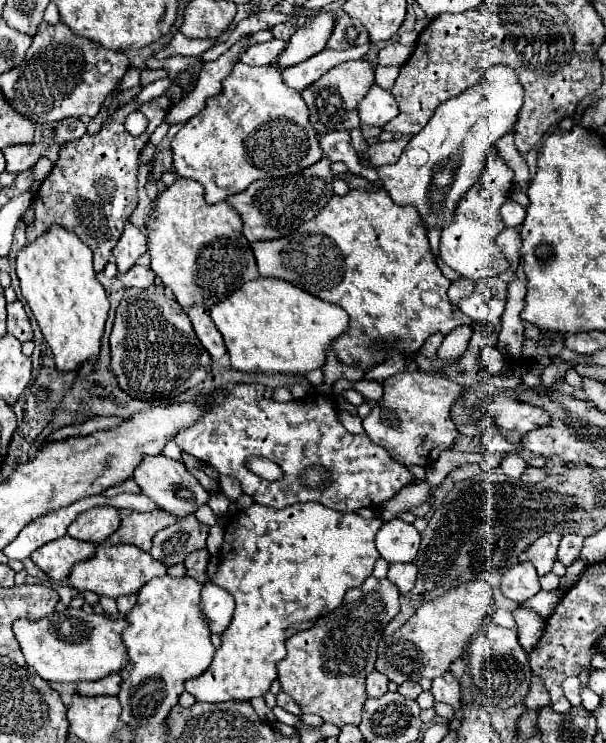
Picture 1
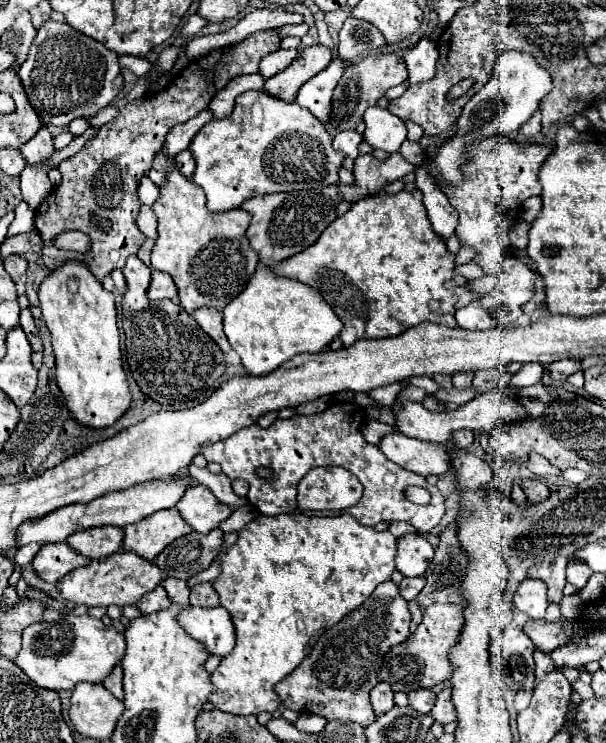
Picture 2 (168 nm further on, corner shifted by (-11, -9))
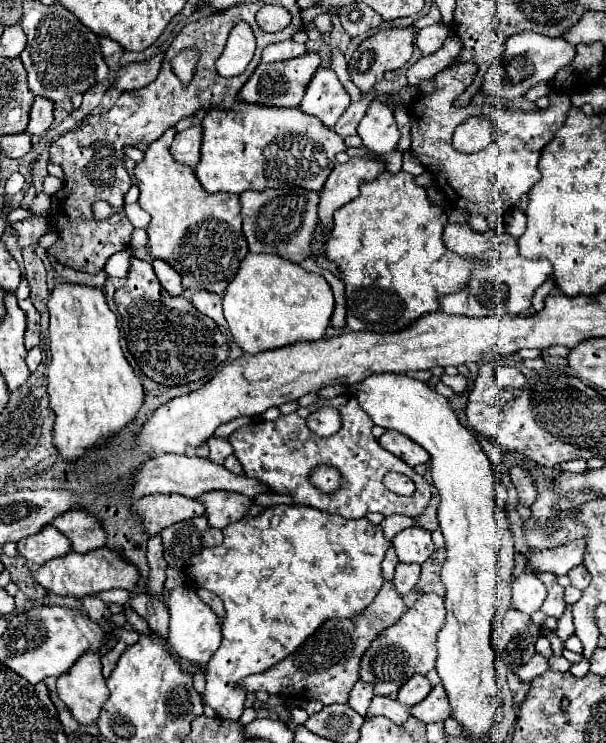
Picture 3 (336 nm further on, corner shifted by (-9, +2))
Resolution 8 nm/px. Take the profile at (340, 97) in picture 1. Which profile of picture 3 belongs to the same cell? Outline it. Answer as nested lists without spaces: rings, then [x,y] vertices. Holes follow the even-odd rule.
[[[406,26],[406,28],[388,28],[388,30],[380,30],[376,34],[372,34],[370,38],[366,38],[352,54],[350,58],[350,76],[352,82],[362,90],[362,92],[370,92],[372,86],[384,78],[386,70],[398,70],[402,66],[406,66],[406,62],[412,56],[414,50],[414,36],[416,36],[416,28],[414,26]]]

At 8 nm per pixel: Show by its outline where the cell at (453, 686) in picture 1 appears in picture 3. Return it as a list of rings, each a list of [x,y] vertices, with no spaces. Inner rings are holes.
[[[442,684],[434,686],[432,692],[422,702],[410,708],[410,714],[424,724],[446,720],[450,716],[450,702],[448,702],[444,686]]]

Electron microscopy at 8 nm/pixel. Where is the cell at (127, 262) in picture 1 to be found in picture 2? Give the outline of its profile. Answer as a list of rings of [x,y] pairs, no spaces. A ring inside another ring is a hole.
[[[130,255],[126,261],[126,267],[122,271],[124,271],[127,282],[126,293],[122,299],[122,319],[124,319],[122,325],[124,325],[124,333],[126,333],[126,359],[128,359],[132,377],[136,379],[138,387],[142,389],[142,393],[146,397],[160,401],[160,403],[170,403],[164,399],[166,399],[166,393],[168,393],[168,397],[170,397],[170,391],[174,393],[174,389],[172,389],[174,383],[176,383],[176,393],[186,393],[186,401],[200,397],[224,373],[224,353],[180,305],[176,305],[172,301],[152,303],[146,297],[146,289],[150,285],[152,269],[148,265],[144,265],[138,255]]]

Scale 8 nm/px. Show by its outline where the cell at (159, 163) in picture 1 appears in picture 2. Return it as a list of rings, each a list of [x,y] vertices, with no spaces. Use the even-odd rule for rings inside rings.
[[[186,149],[186,151],[180,151],[178,155],[176,155],[176,165],[178,165],[178,169],[180,169],[180,173],[184,175],[184,177],[192,177],[192,173],[194,173],[194,157],[192,157],[192,153]]]

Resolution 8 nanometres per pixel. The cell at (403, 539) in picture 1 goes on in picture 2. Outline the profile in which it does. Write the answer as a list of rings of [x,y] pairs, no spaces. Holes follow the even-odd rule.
[[[408,533],[398,539],[396,549],[396,569],[404,577],[418,577],[426,571],[434,557],[434,547],[418,533]]]

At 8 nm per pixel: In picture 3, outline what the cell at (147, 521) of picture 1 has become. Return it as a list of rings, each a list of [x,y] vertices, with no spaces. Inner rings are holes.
[[[178,494],[144,496],[142,500],[134,502],[134,508],[140,514],[142,524],[150,536],[158,534],[166,526],[202,516],[206,512],[202,502],[186,496],[178,496]]]

